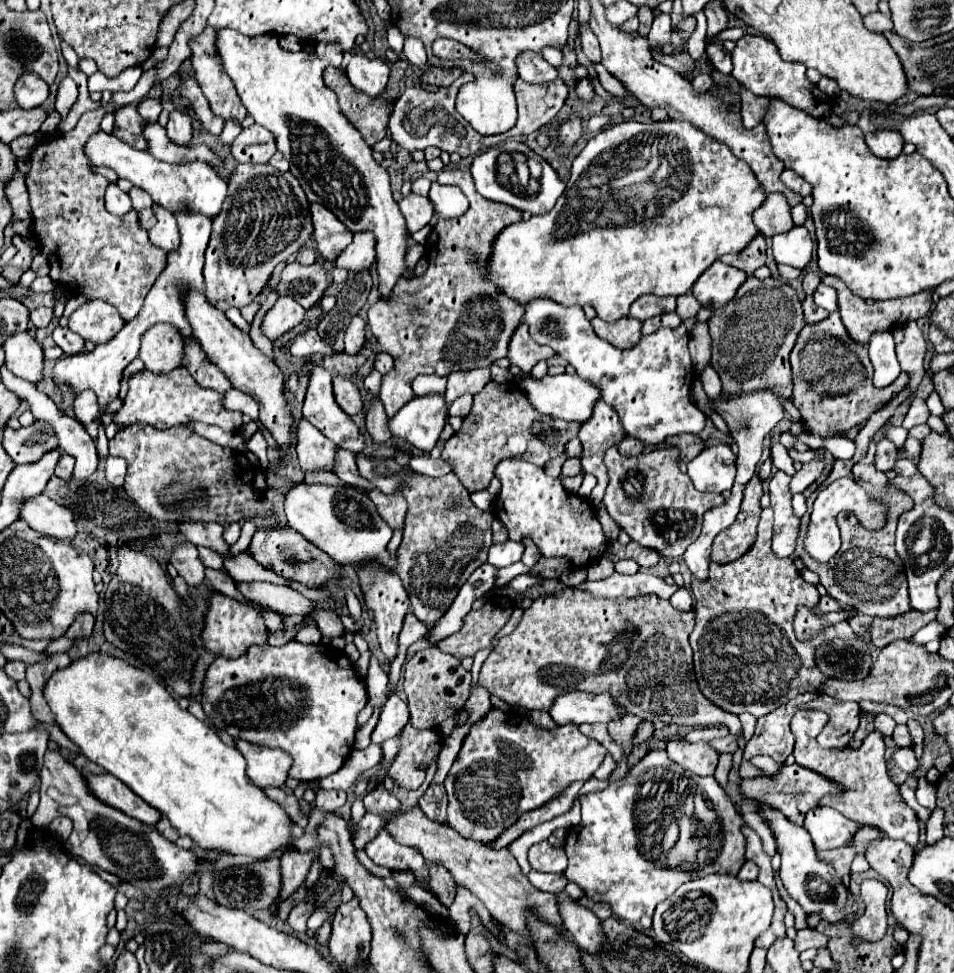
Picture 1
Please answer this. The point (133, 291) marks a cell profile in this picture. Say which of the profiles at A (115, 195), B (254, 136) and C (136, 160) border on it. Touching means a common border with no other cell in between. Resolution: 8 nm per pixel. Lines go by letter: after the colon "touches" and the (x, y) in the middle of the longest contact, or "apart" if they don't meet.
A: touches (107, 209)
B: apart
C: touches (85, 144)

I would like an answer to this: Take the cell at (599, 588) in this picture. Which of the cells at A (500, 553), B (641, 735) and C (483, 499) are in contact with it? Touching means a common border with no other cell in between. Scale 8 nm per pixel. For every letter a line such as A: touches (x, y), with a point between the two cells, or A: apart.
A: apart
B: apart
C: apart

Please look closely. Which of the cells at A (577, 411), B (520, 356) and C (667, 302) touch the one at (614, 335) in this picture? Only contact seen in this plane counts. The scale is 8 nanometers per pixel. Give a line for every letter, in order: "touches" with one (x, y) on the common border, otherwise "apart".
A: apart
B: apart
C: touches (635, 317)

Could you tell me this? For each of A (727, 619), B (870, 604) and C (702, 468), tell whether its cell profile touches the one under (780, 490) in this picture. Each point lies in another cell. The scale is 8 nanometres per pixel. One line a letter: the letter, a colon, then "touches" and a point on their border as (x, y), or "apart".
A: touches (771, 537)
B: touches (797, 536)
C: apart

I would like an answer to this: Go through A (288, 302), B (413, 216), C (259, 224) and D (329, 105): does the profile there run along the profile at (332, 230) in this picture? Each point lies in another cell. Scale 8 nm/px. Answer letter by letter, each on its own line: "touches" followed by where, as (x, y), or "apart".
A: apart
B: apart
C: touches (311, 218)
D: touches (334, 214)

